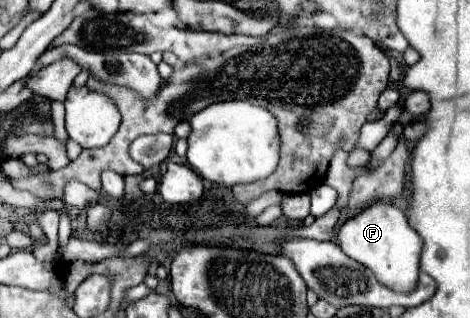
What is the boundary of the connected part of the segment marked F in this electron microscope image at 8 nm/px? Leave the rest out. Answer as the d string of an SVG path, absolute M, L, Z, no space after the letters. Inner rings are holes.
M389 201L371 203L369 207L365 207L361 213L347 219L339 227L337 239L345 255L369 267L377 275L377 279L381 279L385 285L395 287L397 291L409 291L415 287L423 241L409 227L405 213L393 203Z

